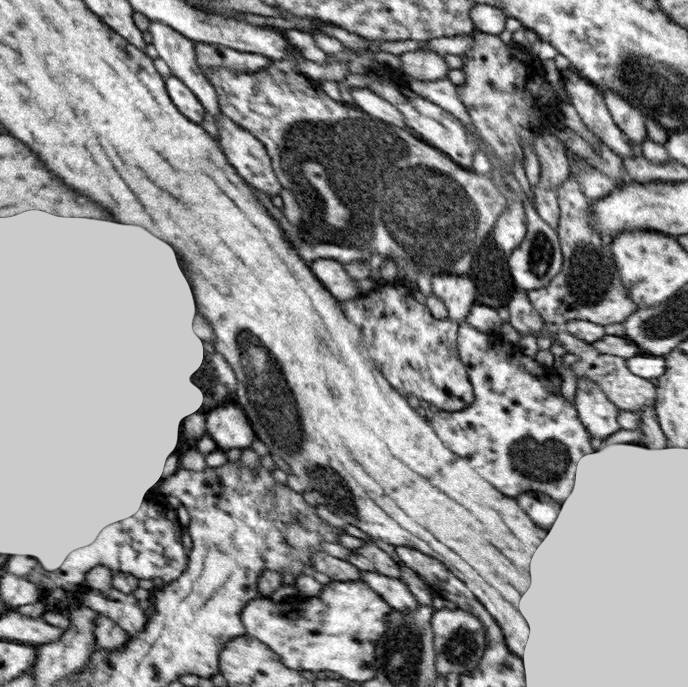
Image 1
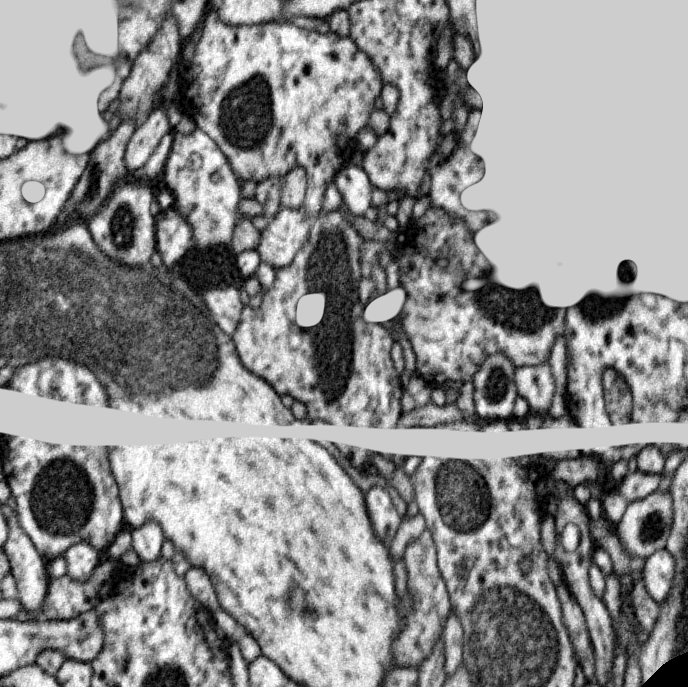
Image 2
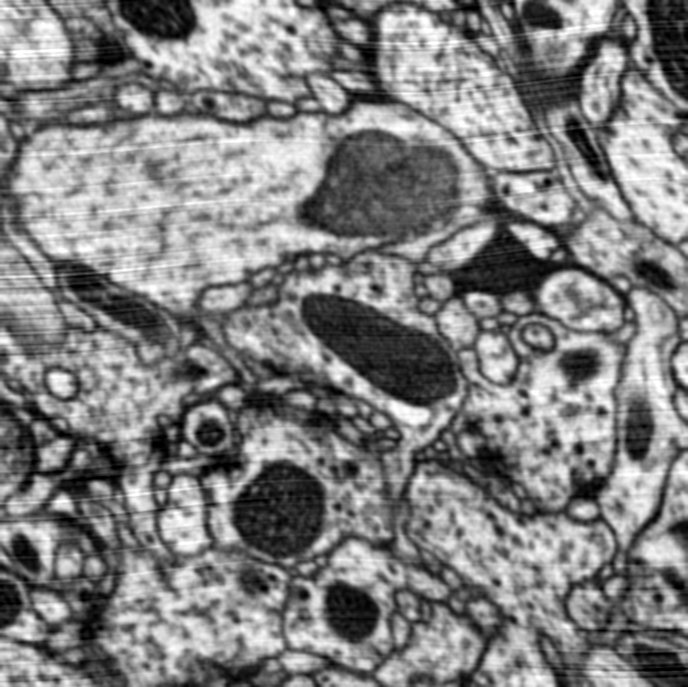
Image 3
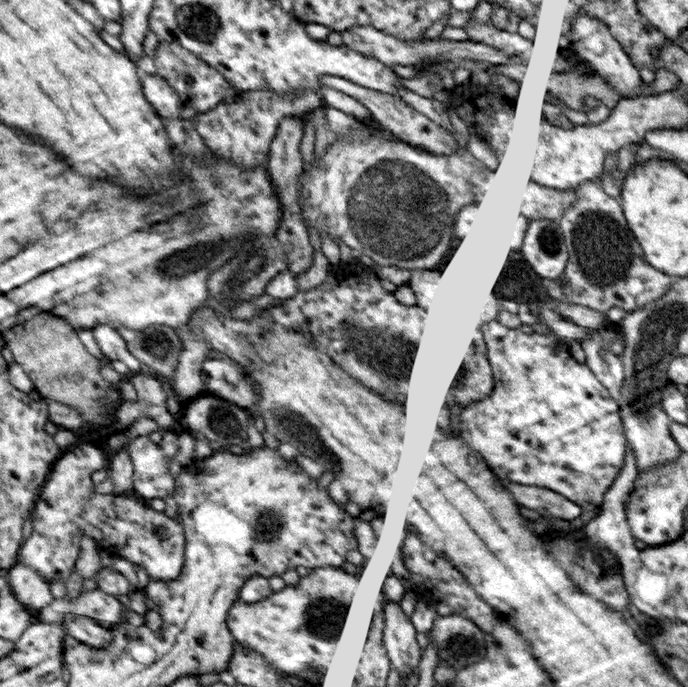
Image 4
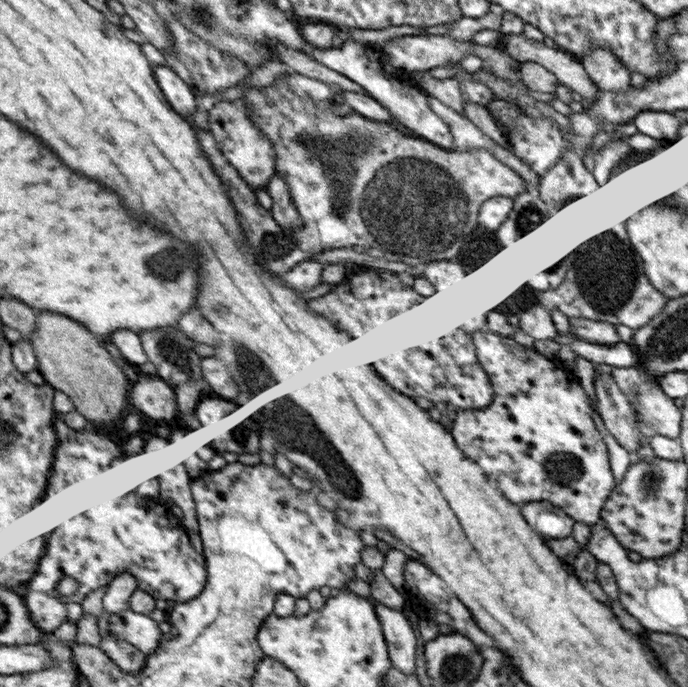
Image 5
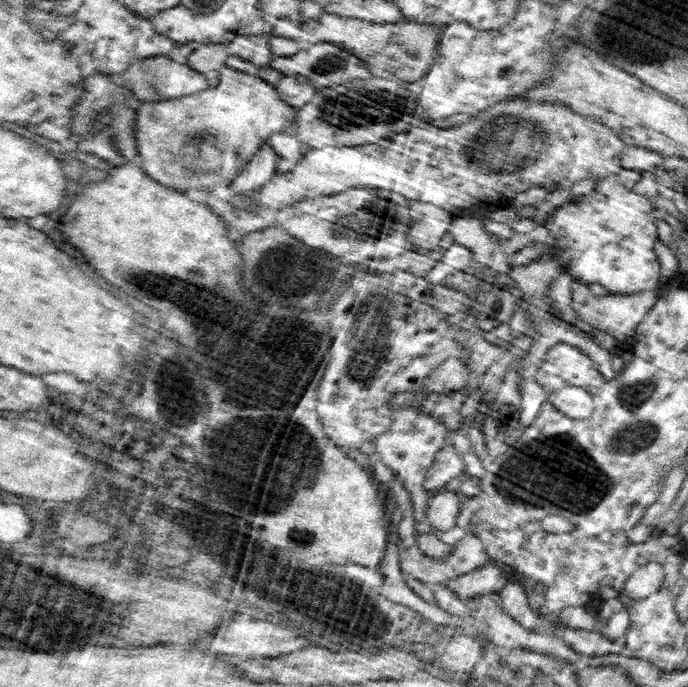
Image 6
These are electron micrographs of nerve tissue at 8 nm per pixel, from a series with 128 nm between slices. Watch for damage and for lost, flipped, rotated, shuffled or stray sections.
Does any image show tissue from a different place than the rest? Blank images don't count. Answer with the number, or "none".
6

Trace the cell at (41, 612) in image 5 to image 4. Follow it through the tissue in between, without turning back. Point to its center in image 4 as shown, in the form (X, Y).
(36, 592)

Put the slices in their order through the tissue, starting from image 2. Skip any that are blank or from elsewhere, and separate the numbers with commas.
2, 3, 4, 5, 1

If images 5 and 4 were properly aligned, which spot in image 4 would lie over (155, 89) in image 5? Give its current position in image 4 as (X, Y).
(150, 98)

